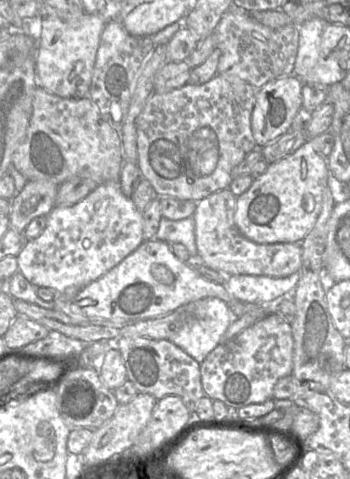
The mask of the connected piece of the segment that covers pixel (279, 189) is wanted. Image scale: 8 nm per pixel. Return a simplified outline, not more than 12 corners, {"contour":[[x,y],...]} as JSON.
{"contour":[[313,138],[268,164],[234,221],[260,244],[300,244],[330,170]]}

